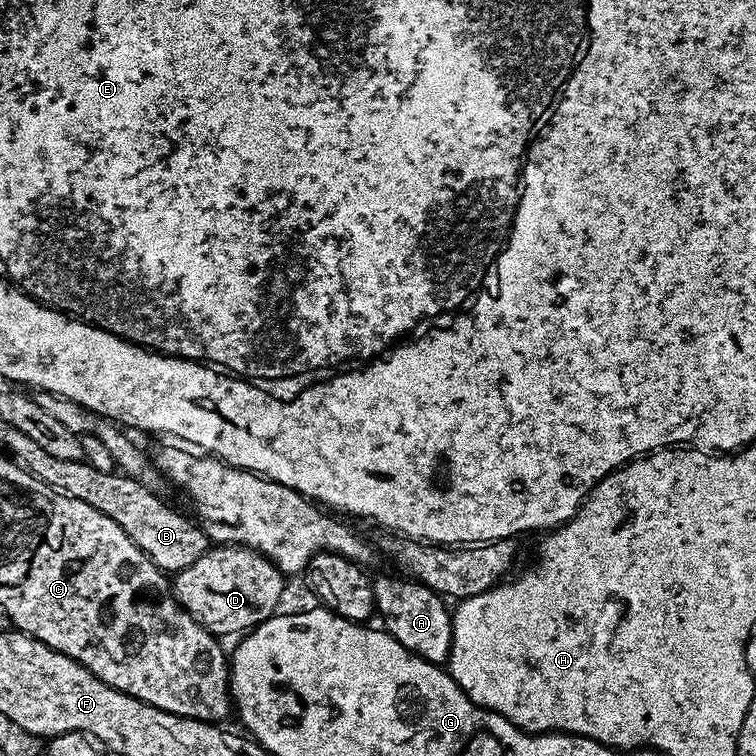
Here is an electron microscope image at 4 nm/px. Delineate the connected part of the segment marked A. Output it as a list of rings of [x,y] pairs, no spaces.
[[[380,576],[372,580],[372,593],[376,599],[376,612],[378,616],[384,619],[383,627],[398,642],[402,642],[402,646],[406,646],[406,650],[410,650],[415,656],[420,656],[424,660],[429,660],[431,664],[443,665],[447,661],[450,654],[450,646],[452,645],[452,612],[447,608],[445,597],[427,588],[411,578],[399,580],[396,576]]]

